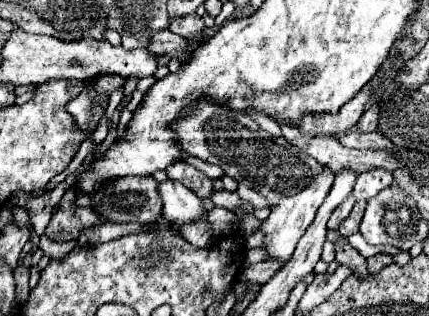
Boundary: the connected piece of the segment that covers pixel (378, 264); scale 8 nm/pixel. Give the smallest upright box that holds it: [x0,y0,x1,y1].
[366,253,394,275]

